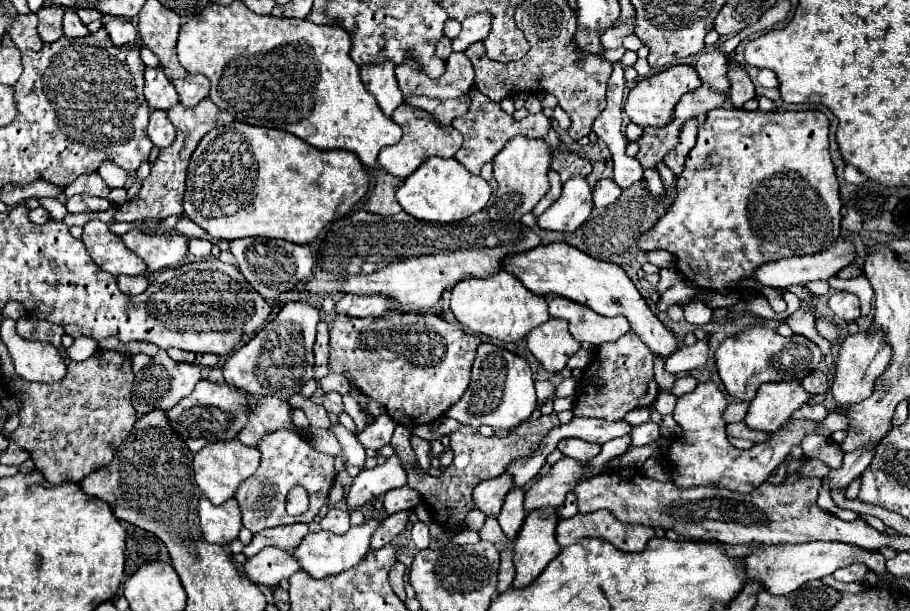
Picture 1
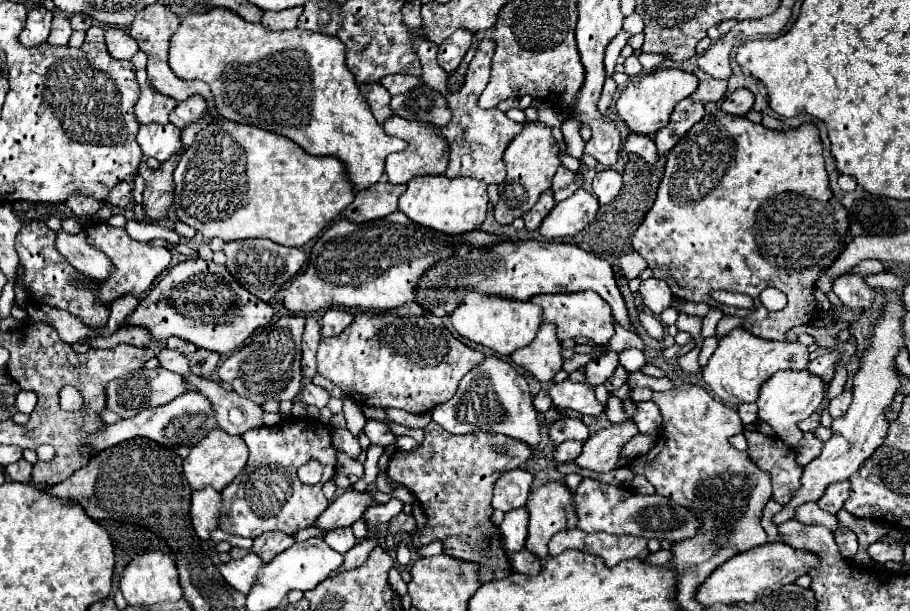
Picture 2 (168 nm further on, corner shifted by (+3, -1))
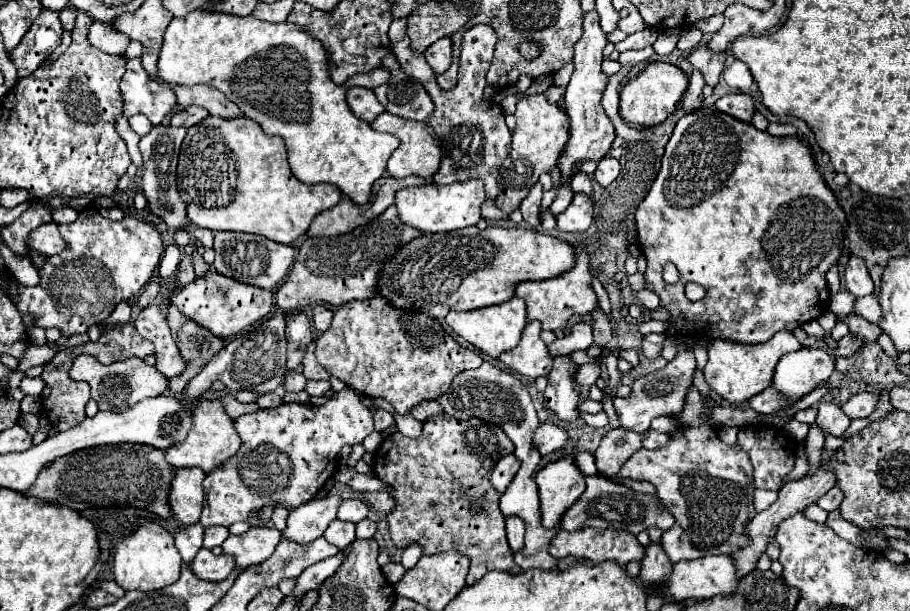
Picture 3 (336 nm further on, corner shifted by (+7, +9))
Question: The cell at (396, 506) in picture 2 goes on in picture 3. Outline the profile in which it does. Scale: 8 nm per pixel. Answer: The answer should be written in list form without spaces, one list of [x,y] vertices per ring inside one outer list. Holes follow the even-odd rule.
[[[352,498],[352,500],[344,500],[338,508],[336,518],[344,520],[344,522],[360,522],[368,516],[368,504],[360,498]]]

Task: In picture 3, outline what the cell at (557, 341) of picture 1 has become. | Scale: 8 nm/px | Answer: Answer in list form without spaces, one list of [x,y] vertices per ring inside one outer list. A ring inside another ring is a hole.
[[[528,322],[520,344],[504,352],[500,356],[500,362],[526,378],[548,376],[552,370],[552,356],[540,338],[540,330],[540,322]]]

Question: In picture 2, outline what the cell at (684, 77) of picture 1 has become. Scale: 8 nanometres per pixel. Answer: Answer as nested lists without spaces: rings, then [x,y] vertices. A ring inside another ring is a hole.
[[[658,68],[652,74],[640,76],[634,82],[630,82],[622,96],[616,102],[616,110],[620,114],[620,118],[628,124],[628,128],[636,134],[648,134],[652,136],[654,132],[658,132],[660,128],[664,128],[670,120],[672,108],[688,98],[696,88],[698,88],[698,78],[692,72],[684,72],[680,68]]]

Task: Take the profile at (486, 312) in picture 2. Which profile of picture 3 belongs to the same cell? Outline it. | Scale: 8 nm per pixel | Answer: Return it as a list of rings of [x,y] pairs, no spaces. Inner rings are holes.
[[[510,298],[504,304],[496,304],[496,306],[486,306],[486,308],[478,308],[472,312],[450,312],[446,316],[446,324],[458,334],[462,336],[466,342],[470,342],[472,346],[476,346],[480,352],[488,354],[490,358],[498,358],[502,352],[512,350],[522,336],[524,326],[528,324],[526,318],[526,304],[520,298]]]

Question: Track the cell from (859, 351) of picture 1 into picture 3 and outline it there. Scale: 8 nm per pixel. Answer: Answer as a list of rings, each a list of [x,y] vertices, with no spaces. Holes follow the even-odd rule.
[[[820,402],[816,426],[822,430],[822,434],[832,434],[838,438],[838,436],[846,434],[848,426],[850,426],[850,418],[836,404]]]

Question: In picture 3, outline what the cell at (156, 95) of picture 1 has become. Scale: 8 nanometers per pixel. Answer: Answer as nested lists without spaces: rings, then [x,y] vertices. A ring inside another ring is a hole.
[[[132,58],[126,64],[126,74],[120,82],[120,92],[124,98],[124,116],[146,114],[154,126],[176,106],[176,96],[170,86],[164,86],[146,74],[140,58]]]

